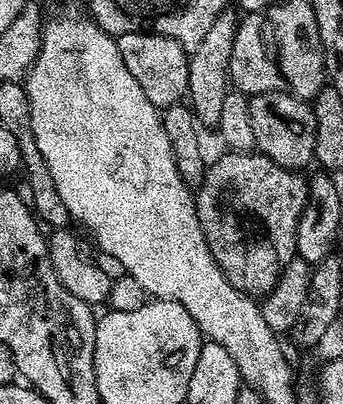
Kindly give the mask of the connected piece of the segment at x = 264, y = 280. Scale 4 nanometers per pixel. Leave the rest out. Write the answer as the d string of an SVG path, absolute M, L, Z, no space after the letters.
M225 152L225 155L223 155L214 166L212 163L212 165L206 169L204 180L201 181L200 186L196 187L195 190L199 224L203 228L203 236L207 240L207 244L211 248L211 256L215 256L219 268L224 272L227 280L236 290L242 290L243 293L250 296L264 296L271 292L271 288L275 288L275 284L279 280L283 268L287 268L287 264L291 264L291 260L296 255L297 225L301 219L301 213L305 207L305 201L308 195L309 184L304 173L283 168L279 164L275 164L275 160L271 160L267 155L260 152Z

